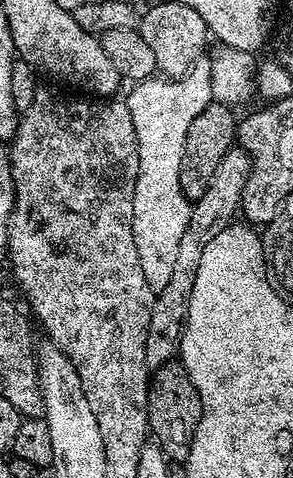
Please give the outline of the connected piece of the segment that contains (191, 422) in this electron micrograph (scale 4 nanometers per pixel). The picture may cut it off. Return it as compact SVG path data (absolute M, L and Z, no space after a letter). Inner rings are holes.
M178 359L166 361L159 369L153 370L148 384L149 432L171 462L185 462L192 443L192 435L196 431L196 423L200 423L202 414L200 395L192 379L188 379L188 371Z

